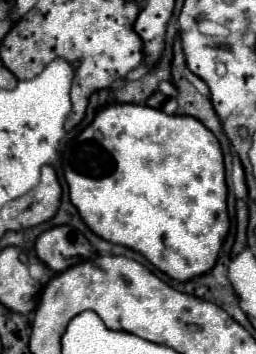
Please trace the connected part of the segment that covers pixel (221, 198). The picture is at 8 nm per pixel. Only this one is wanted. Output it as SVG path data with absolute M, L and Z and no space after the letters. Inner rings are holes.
M113 104L109 108L103 108L97 118L89 124L89 128L85 128L79 138L77 138L77 146L73 150L73 156L69 158L67 166L65 166L65 178L69 184L69 196L71 202L75 204L75 208L79 210L81 218L85 220L85 224L103 240L113 242L113 244L121 244L127 246L131 250L137 250L139 254L143 254L155 268L159 268L161 272L165 272L169 278L179 280L179 282L187 282L195 276L207 274L219 256L219 250L223 246L223 240L229 232L229 214L227 214L227 182L225 182L225 164L223 164L223 152L221 146L217 142L217 138L213 136L211 130L207 130L199 120L191 118L191 116L167 116L163 110L157 108L149 108L149 106L139 106L139 104Z

